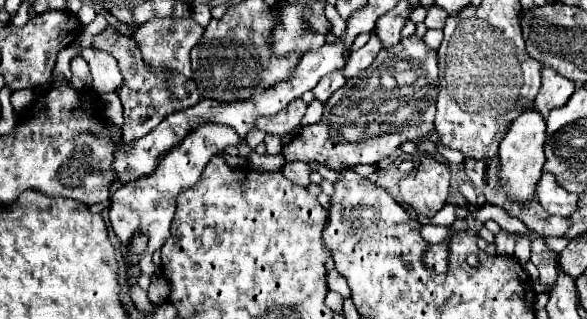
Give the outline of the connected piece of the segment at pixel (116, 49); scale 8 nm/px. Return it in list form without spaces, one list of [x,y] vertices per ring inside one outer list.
[[[108,27],[100,35],[96,35],[92,41],[92,47],[110,53],[118,61],[120,71],[124,75],[124,83],[118,89],[118,97],[120,97],[122,107],[124,107],[124,125],[122,125],[122,143],[124,145],[130,145],[132,141],[150,133],[166,115],[170,115],[174,111],[188,109],[190,105],[198,103],[200,95],[198,95],[198,89],[196,89],[192,79],[186,79],[182,75],[172,75],[168,71],[160,71],[158,75],[154,75],[144,65],[136,41],[118,33],[114,27]]]

